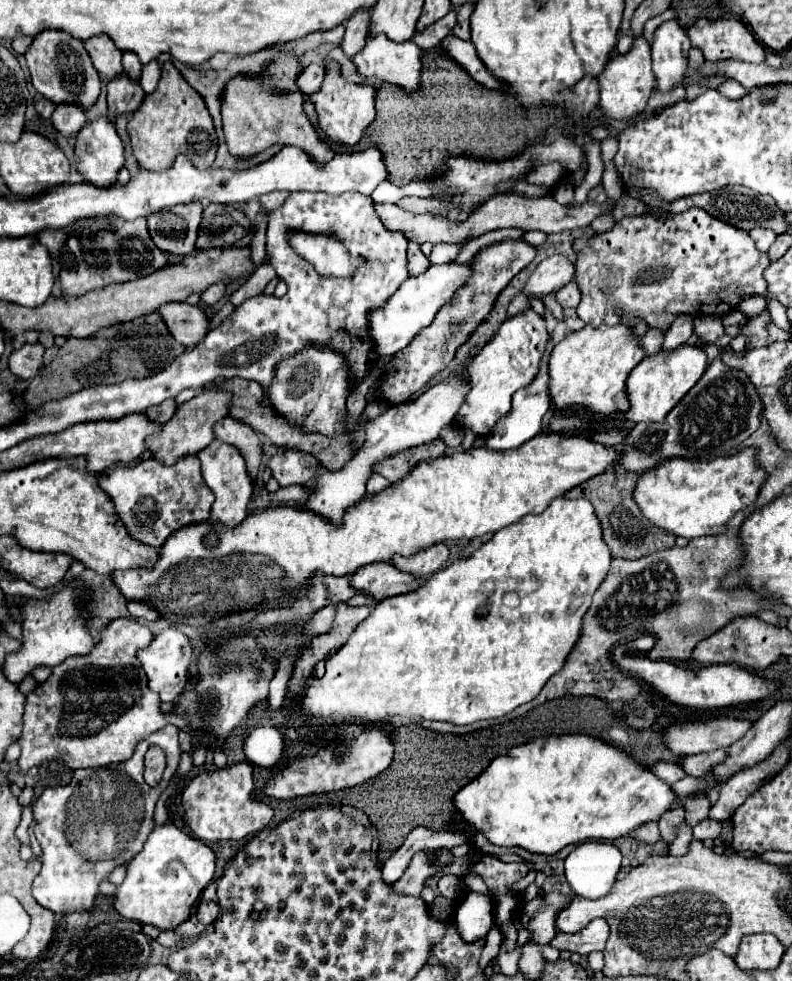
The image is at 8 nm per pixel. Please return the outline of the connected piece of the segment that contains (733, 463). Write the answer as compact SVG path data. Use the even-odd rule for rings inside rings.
M744 449L714 461L666 459L656 469L644 471L634 487L632 499L646 519L676 537L702 537L726 531L726 521L740 509L754 503L766 473L756 465L756 451Z

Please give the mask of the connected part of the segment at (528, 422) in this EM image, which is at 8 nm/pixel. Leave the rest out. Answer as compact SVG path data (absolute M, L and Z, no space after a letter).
M548 341L546 351L542 355L542 365L538 375L534 377L534 381L528 387L522 387L514 393L512 399L512 409L496 423L494 431L490 431L490 435L486 435L486 447L492 451L506 451L506 449L514 449L520 447L522 443L530 441L534 435L538 435L540 425L542 425L542 417L548 413L550 409L550 397L548 397L548 357L554 349L554 343Z

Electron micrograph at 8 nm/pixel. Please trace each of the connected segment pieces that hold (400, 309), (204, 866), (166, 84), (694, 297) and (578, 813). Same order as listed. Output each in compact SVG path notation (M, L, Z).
M456 263L432 265L418 277L406 279L382 307L372 309L368 315L370 317L368 333L374 343L374 353L378 355L378 359L384 359L384 357L390 357L390 355L402 351L418 335L420 329L428 327L432 323L434 315L438 313L438 309L444 303L448 303L448 299L452 299L454 291L458 287L462 287L462 281L466 281L468 275L470 275L468 263L464 263L464 265L456 265Z
M160 825L150 833L142 851L126 865L126 877L114 891L114 909L130 921L154 925L158 929L176 929L184 923L198 905L198 897L214 879L214 853L200 839L186 835L176 825Z
M168 61L162 67L162 79L156 91L144 97L138 111L128 121L128 135L132 141L134 157L146 171L166 171L174 165L176 155L186 155L194 167L208 169L216 157L216 131L204 99L188 87L180 71Z
M692 207L684 213L626 215L616 221L612 229L588 239L580 237L572 247L576 251L574 281L582 295L576 313L592 327L640 319L650 329L660 329L664 333L678 315L722 317L736 311L744 297L766 295L764 271L770 265L768 253L758 251L746 231L738 231L736 227L714 219L700 207Z
M560 735L560 737L540 737L540 739L534 739L526 745L520 745L520 747L514 747L510 749L506 755L502 757L496 757L490 767L478 775L478 779L470 781L466 787L462 787L456 795L454 795L454 807L458 809L458 813L462 815L462 821L466 821L468 825L472 825L476 831L480 831L490 843L494 845L504 845L504 847L520 847L520 849L526 849L530 853L542 853L542 855L554 855L558 853L560 849L564 849L566 845L580 845L584 841L598 841L598 839L620 839L620 837L626 837L630 835L634 829L638 829L640 825L648 823L648 821L658 821L666 811L670 811L674 805L674 793L672 789L662 783L658 777L650 775L650 771L636 763L630 755L626 755L624 751L604 743L604 741L598 741L594 737L586 737L586 735Z

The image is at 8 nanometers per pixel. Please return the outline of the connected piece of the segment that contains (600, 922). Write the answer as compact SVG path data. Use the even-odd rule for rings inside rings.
M594 919L582 931L574 933L574 935L558 933L550 941L550 945L558 951L588 955L592 951L604 951L606 941L608 941L608 923L604 919Z

